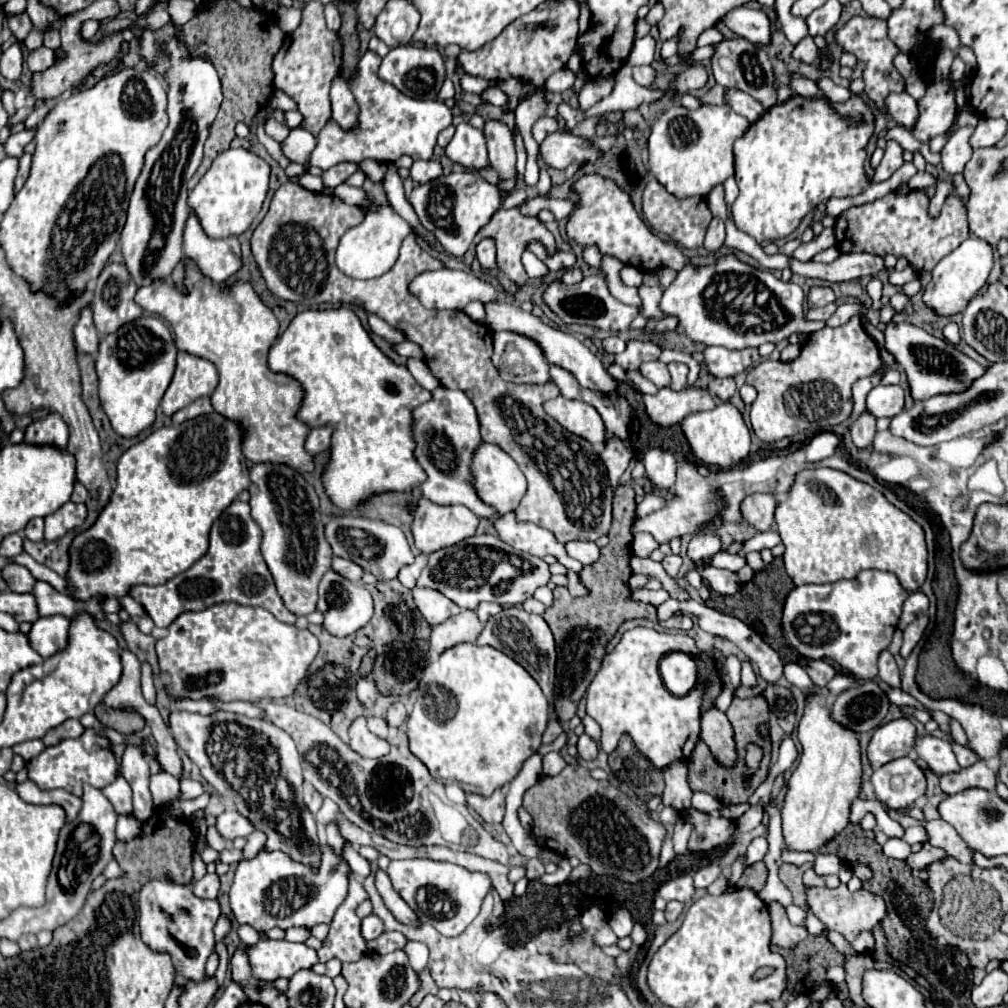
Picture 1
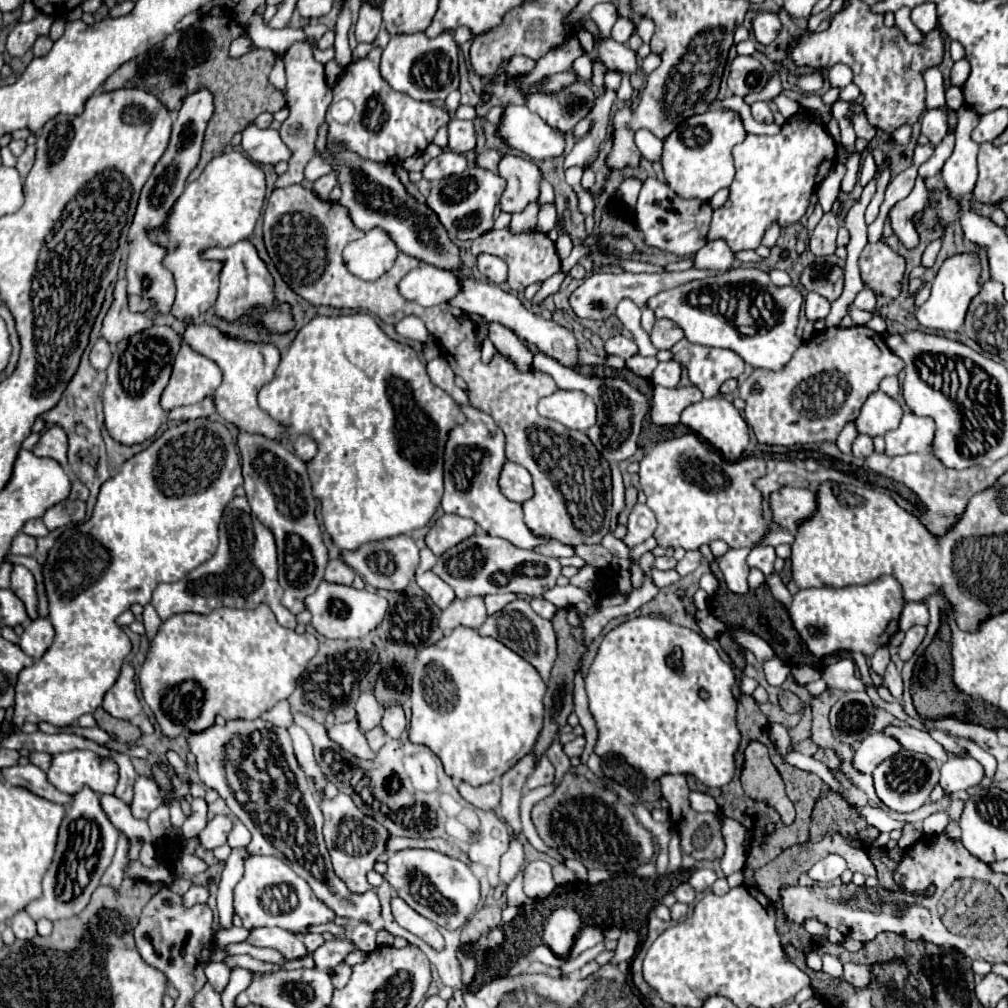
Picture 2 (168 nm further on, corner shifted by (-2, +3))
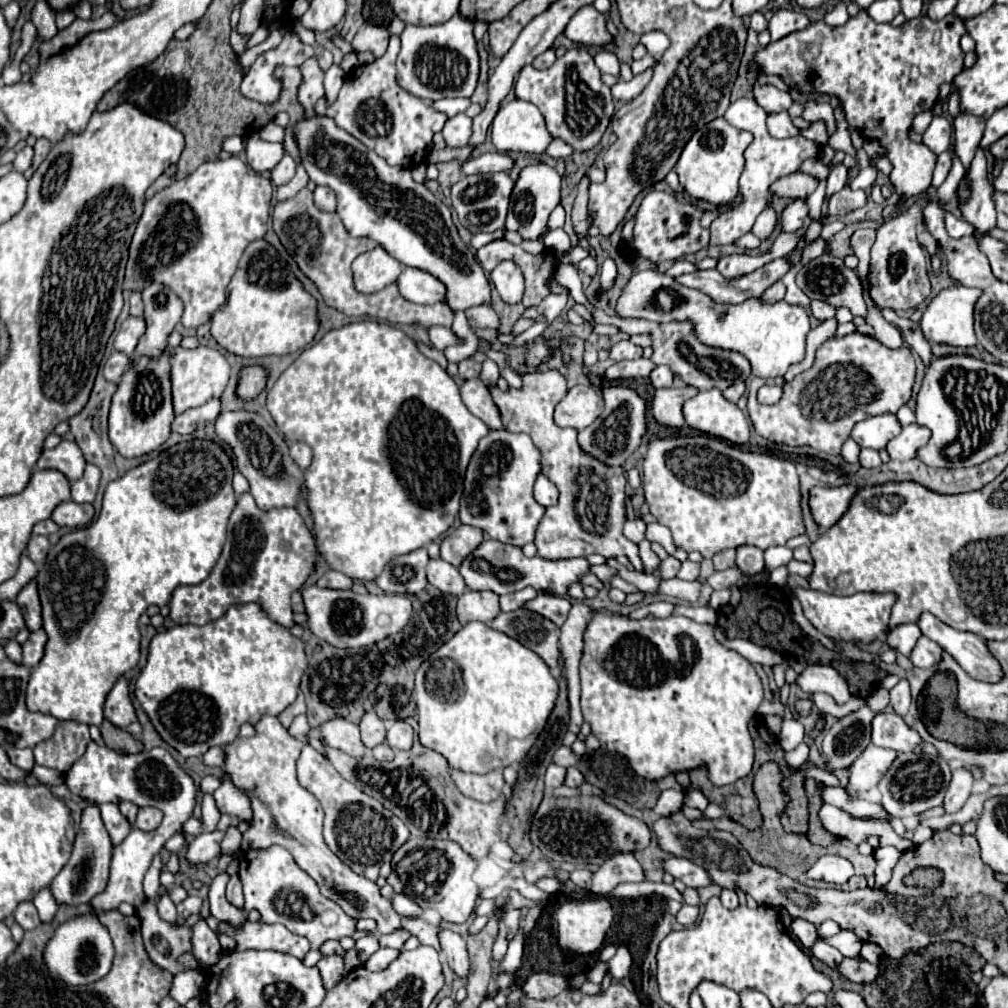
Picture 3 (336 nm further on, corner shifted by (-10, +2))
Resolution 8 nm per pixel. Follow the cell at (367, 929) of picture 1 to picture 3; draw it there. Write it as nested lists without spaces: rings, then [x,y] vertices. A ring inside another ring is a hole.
[[[370,933],[370,935],[366,935],[366,937],[362,937],[362,939],[358,939],[356,941],[356,951],[358,951],[358,959],[360,959],[360,965],[364,965],[368,959],[370,959],[370,955],[374,953],[374,951],[378,951],[378,935],[376,933]]]

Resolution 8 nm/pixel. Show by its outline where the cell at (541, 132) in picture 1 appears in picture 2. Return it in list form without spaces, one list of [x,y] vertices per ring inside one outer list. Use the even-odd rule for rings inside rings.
[[[574,82],[558,94],[526,94],[524,98],[534,114],[560,132],[570,132],[594,104],[594,94],[584,82]]]

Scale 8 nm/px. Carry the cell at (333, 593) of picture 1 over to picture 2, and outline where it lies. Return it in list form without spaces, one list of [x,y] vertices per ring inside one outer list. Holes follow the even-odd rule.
[[[320,582],[318,590],[306,596],[306,608],[312,612],[312,626],[326,638],[362,638],[372,632],[384,618],[388,610],[386,598],[372,594],[368,590],[356,590],[352,586],[342,586],[334,582]]]

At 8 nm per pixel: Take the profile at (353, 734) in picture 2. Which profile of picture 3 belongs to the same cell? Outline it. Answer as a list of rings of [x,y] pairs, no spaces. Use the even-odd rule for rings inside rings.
[[[332,719],[318,727],[320,739],[326,747],[340,749],[352,757],[362,757],[366,753],[366,747],[360,741],[358,725],[350,723],[348,719]]]

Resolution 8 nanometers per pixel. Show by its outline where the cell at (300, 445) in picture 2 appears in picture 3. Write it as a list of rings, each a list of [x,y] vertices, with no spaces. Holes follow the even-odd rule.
[[[292,443],[290,445],[290,457],[304,471],[312,461],[312,449],[306,443]]]

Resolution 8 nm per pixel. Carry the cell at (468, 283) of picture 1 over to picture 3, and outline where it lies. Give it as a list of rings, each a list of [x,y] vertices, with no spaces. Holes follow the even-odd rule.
[[[406,267],[400,273],[396,285],[404,299],[412,303],[424,303],[424,305],[444,301],[444,293],[446,293],[442,281],[438,281],[436,277],[432,277],[422,269],[412,269],[412,267]]]

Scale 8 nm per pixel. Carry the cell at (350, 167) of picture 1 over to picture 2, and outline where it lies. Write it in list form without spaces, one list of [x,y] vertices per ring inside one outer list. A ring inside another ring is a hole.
[[[330,172],[330,174],[322,176],[322,178],[318,178],[318,180],[314,182],[314,188],[316,188],[316,192],[320,194],[322,200],[328,200],[328,194],[330,194],[330,190],[332,190],[336,184],[338,184],[338,174]]]

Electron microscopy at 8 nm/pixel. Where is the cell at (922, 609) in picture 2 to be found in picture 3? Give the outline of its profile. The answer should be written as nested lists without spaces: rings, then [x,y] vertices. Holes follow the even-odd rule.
[[[922,613],[918,625],[922,633],[954,657],[970,677],[986,683],[998,683],[998,679],[1002,679],[1002,667],[998,659],[990,655],[986,641],[980,635],[956,631],[930,613]]]

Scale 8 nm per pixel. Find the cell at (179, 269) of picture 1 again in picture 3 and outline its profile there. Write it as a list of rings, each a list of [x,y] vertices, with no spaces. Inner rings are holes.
[[[228,157],[214,163],[202,163],[194,173],[158,191],[144,203],[142,217],[136,225],[130,257],[126,263],[124,289],[142,291],[152,281],[170,287],[184,303],[182,325],[200,327],[210,321],[212,313],[226,301],[226,287],[238,267],[242,251],[248,243],[262,239],[268,229],[272,183],[260,173],[254,173],[242,159]]]

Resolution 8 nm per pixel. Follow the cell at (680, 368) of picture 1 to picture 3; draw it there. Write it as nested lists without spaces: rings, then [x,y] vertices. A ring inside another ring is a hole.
[[[658,365],[658,367],[650,373],[650,383],[652,383],[654,389],[672,387],[672,379],[674,379],[674,375],[672,375],[670,367],[666,367],[666,365]]]

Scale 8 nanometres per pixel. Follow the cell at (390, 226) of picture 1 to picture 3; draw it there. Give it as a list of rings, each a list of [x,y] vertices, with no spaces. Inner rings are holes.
[[[374,247],[372,251],[366,251],[354,259],[354,287],[364,295],[378,293],[386,285],[394,283],[400,271],[402,265],[394,257],[390,257],[382,247]]]

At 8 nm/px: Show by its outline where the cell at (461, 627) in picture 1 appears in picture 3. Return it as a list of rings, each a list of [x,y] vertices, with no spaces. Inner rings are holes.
[[[464,591],[458,597],[456,611],[462,625],[468,621],[490,623],[500,613],[498,595],[494,595],[492,591]]]

